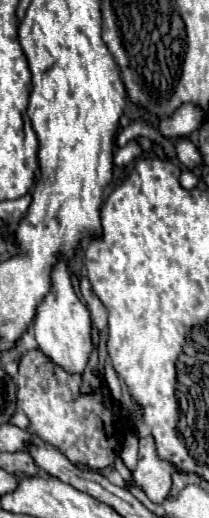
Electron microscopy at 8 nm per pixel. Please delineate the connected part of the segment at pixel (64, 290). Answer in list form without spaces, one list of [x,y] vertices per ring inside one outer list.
[[[58,262],[54,266],[52,274],[52,290],[38,306],[38,314],[34,320],[34,338],[38,342],[38,348],[60,368],[64,368],[70,374],[82,374],[90,352],[92,352],[92,320],[88,308],[78,300],[74,294],[70,274],[66,270],[64,262]]]

